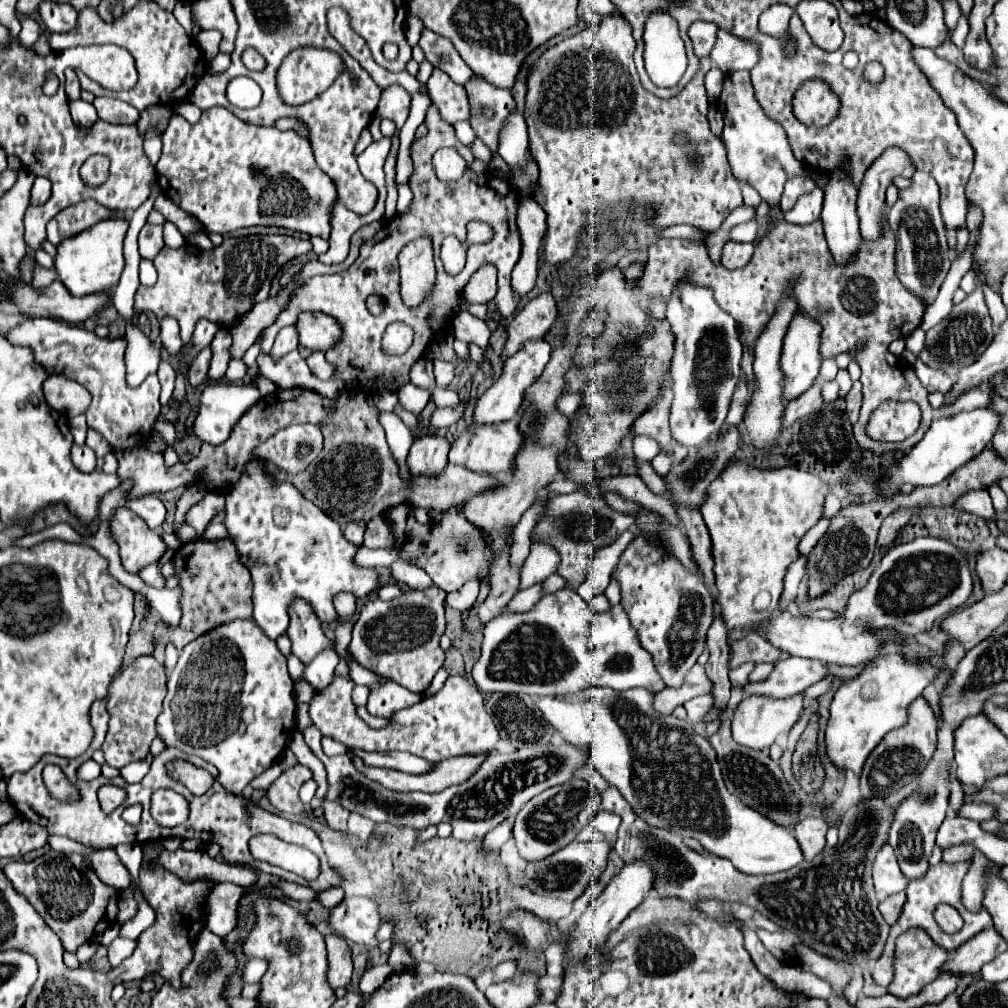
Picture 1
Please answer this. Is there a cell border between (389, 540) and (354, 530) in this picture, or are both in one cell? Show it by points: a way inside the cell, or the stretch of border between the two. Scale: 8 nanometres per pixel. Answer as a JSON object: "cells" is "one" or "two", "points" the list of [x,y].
{"cells":"two","points":[[362,545],[364,543],[364,534],[368,522]]}

